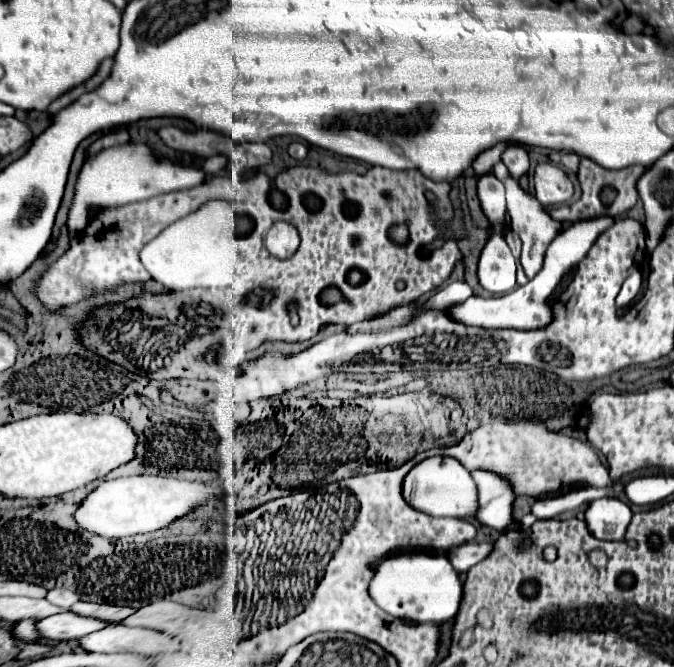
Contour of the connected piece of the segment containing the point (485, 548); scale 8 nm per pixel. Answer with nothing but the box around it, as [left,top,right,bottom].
[448,542,494,574]

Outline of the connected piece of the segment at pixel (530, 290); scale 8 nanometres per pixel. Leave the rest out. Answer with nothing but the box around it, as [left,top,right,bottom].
[450,216,612,330]

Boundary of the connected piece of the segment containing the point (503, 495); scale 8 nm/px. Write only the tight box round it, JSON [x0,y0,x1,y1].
[472,470,514,530]

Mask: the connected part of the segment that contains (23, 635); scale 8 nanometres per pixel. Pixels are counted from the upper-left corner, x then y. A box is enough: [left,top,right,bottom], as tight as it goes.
[12,620,40,644]

